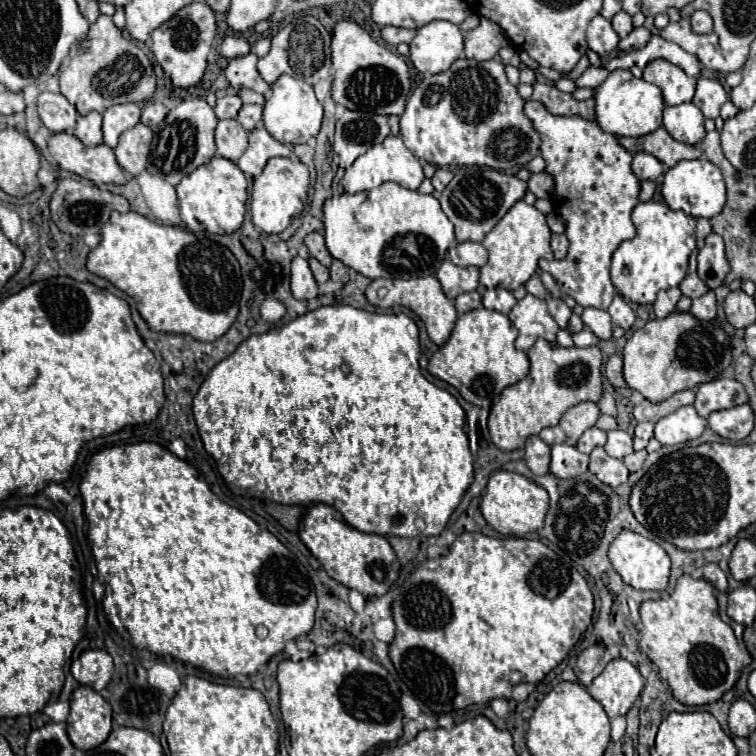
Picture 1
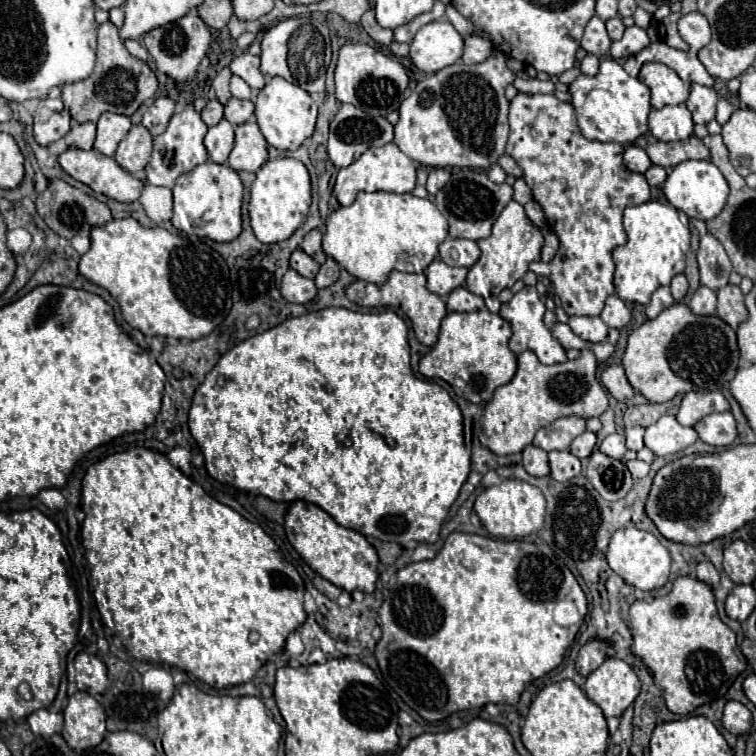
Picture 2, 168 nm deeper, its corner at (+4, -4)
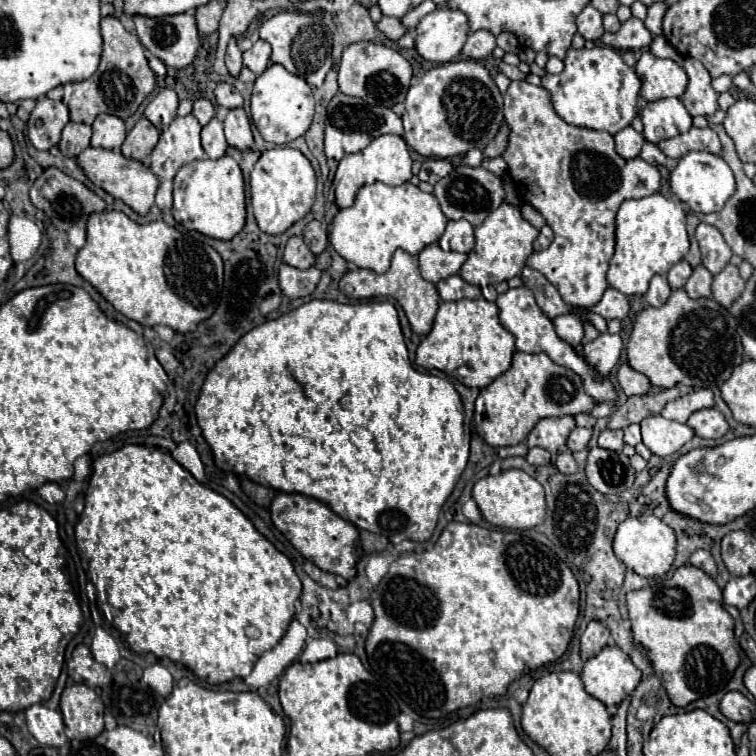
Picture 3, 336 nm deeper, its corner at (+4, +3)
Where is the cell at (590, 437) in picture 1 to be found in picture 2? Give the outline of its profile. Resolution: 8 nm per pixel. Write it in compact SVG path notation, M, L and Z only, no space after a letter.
M585 430L583 434L579 434L579 436L571 442L571 452L573 452L579 460L583 460L583 458L587 458L587 456L593 452L595 446L597 446L597 436L595 436L595 432Z

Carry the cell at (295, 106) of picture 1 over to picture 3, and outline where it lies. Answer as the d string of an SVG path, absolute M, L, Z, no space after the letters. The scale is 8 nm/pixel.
M271 63L253 83L251 117L265 141L285 145L305 135L313 119L313 91L305 79L289 73L279 63Z

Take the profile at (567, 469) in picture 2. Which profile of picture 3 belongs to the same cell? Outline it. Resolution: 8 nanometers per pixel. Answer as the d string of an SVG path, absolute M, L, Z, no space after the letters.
M563 451L557 455L555 459L555 465L561 473L575 473L577 471L577 465L575 465L575 459L571 455L571 451Z

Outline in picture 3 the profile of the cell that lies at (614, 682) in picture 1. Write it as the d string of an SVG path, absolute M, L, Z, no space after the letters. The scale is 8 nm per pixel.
M605 647L599 655L585 661L581 679L589 695L611 707L633 693L641 681L641 671L619 647Z

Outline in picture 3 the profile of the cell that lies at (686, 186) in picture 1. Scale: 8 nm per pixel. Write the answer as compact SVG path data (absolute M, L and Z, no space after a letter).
M691 151L683 155L677 167L671 171L671 189L685 205L689 205L693 213L715 213L721 211L727 199L733 195L735 177L723 157L709 151Z

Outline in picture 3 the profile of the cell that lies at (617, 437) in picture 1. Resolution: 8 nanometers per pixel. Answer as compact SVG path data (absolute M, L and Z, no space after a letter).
M605 429L605 431L599 435L599 447L601 447L601 449L609 449L609 451L621 453L623 445L625 445L625 443L623 443L623 431L621 431L621 429L617 429L617 431Z

